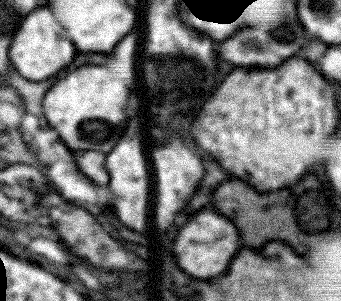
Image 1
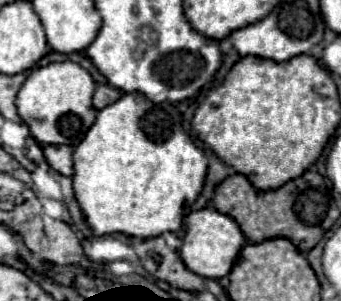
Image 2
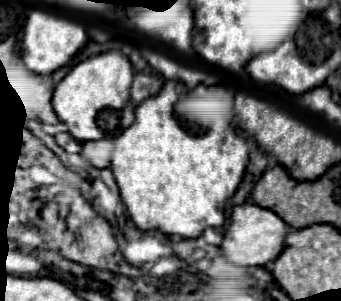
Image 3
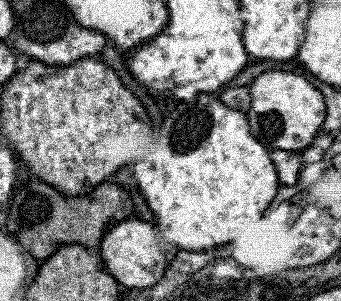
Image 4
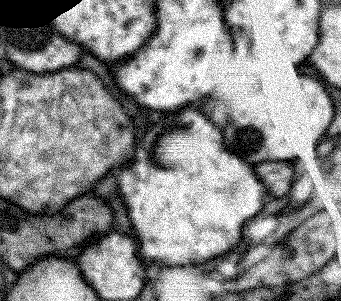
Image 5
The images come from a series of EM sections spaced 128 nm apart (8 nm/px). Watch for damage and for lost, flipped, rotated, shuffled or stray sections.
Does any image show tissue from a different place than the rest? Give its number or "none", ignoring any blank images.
none

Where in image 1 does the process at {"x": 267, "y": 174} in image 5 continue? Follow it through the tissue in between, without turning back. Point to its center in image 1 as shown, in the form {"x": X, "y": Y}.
{"x": 92, "y": 164}

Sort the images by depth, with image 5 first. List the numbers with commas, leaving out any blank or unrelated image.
5, 4, 3, 2, 1

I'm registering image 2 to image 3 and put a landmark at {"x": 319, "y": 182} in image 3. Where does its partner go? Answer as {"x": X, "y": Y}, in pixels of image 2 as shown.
{"x": 279, "y": 194}

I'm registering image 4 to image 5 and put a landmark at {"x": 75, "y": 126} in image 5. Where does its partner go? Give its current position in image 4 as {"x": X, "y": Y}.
{"x": 93, "y": 119}

